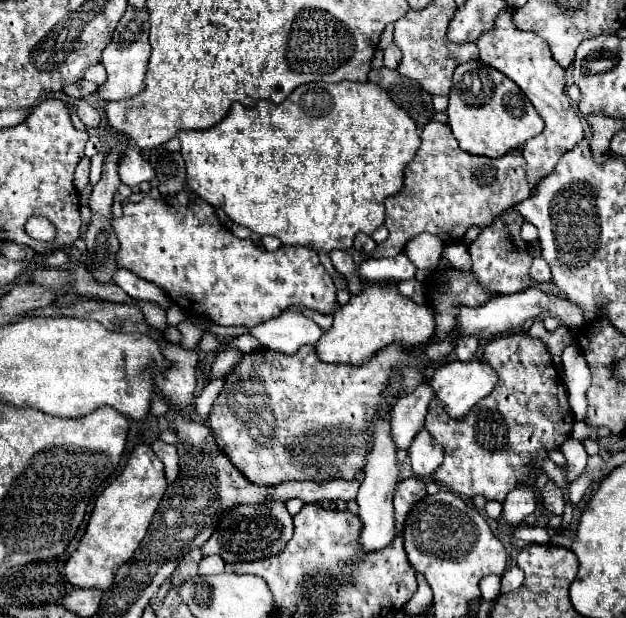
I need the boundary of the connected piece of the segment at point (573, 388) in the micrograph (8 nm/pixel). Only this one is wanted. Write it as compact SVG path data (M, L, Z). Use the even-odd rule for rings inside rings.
M571 344L563 350L563 370L565 370L563 384L567 388L569 406L577 420L585 420L585 414L587 414L585 392L591 384L591 374L589 374L585 356L577 344Z

